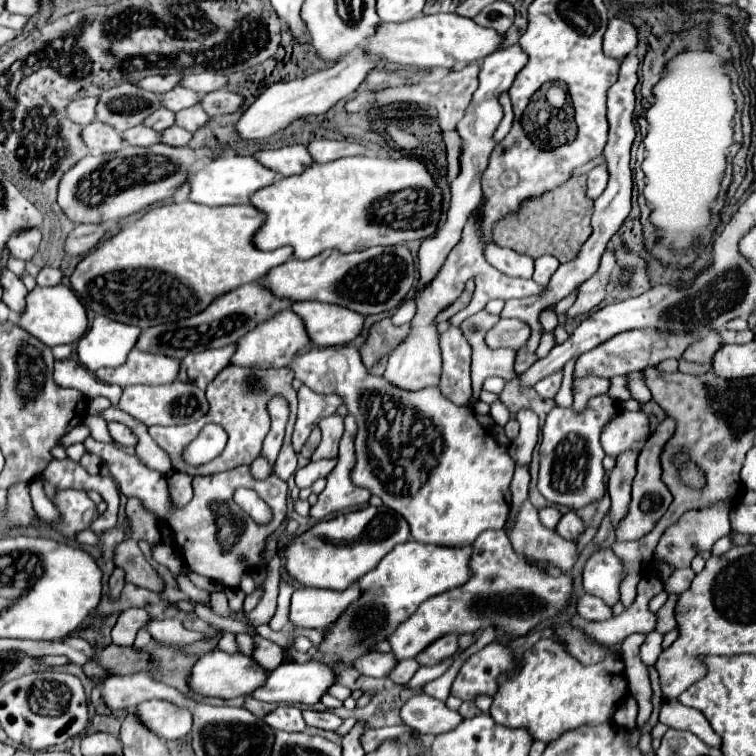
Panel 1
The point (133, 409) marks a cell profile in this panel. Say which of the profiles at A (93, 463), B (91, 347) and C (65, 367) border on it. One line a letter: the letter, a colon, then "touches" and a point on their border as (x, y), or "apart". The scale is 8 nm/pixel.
A: apart
B: apart
C: touches (120, 396)

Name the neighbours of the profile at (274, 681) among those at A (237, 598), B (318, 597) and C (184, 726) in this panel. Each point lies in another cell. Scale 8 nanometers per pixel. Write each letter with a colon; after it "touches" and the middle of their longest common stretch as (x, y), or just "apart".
A: apart
B: apart
C: apart

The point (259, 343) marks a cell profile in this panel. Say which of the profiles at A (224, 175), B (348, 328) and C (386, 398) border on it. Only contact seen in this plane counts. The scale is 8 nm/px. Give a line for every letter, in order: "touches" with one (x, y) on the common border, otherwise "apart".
A: apart
B: touches (303, 324)
C: touches (296, 354)

